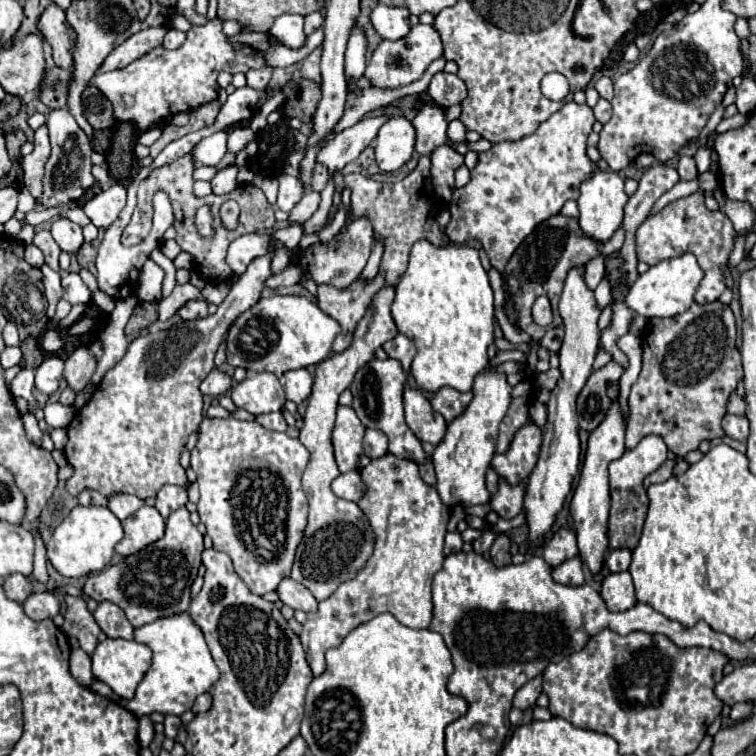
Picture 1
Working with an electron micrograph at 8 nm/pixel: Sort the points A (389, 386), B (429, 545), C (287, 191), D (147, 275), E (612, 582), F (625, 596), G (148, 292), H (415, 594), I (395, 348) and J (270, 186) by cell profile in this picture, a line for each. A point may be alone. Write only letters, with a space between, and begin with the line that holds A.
A
B H
C
D G
E F
I
J

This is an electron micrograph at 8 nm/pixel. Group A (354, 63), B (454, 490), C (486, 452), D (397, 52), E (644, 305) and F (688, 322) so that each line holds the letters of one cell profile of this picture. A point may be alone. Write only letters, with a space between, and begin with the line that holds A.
A
B C
D
E
F

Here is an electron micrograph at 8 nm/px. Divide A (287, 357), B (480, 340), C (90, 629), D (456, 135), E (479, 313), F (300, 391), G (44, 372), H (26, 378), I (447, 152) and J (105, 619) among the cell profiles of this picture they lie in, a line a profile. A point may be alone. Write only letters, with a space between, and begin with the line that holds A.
A
B E
C
D
F
G
H
I
J

